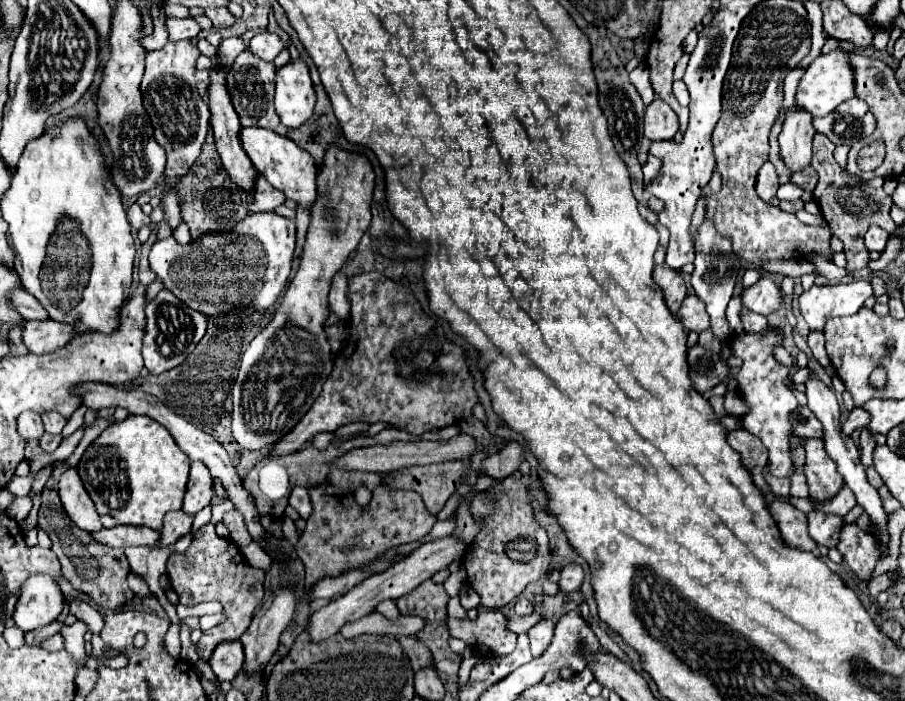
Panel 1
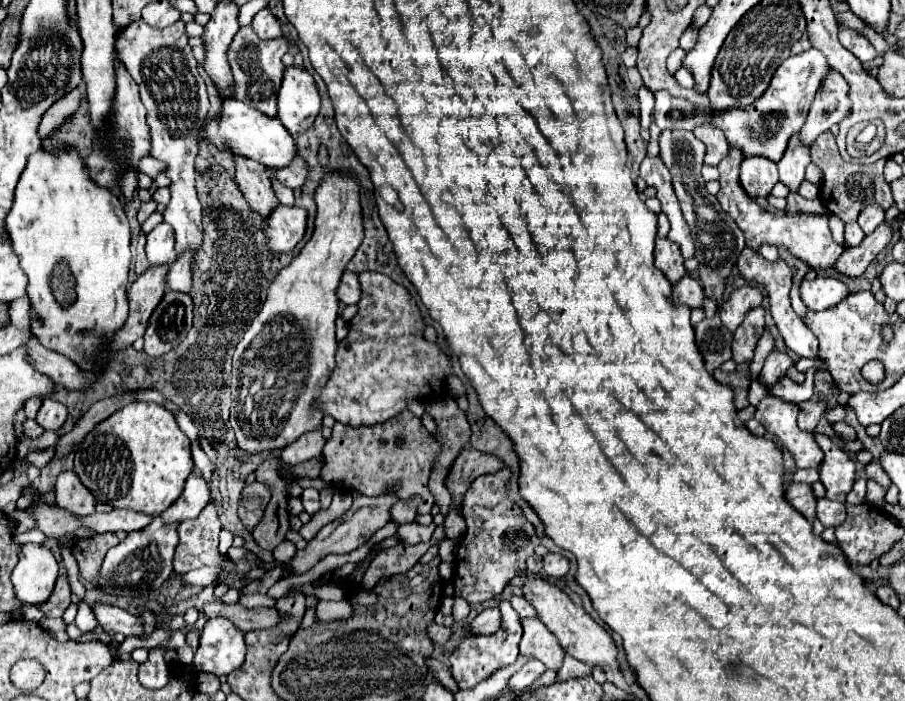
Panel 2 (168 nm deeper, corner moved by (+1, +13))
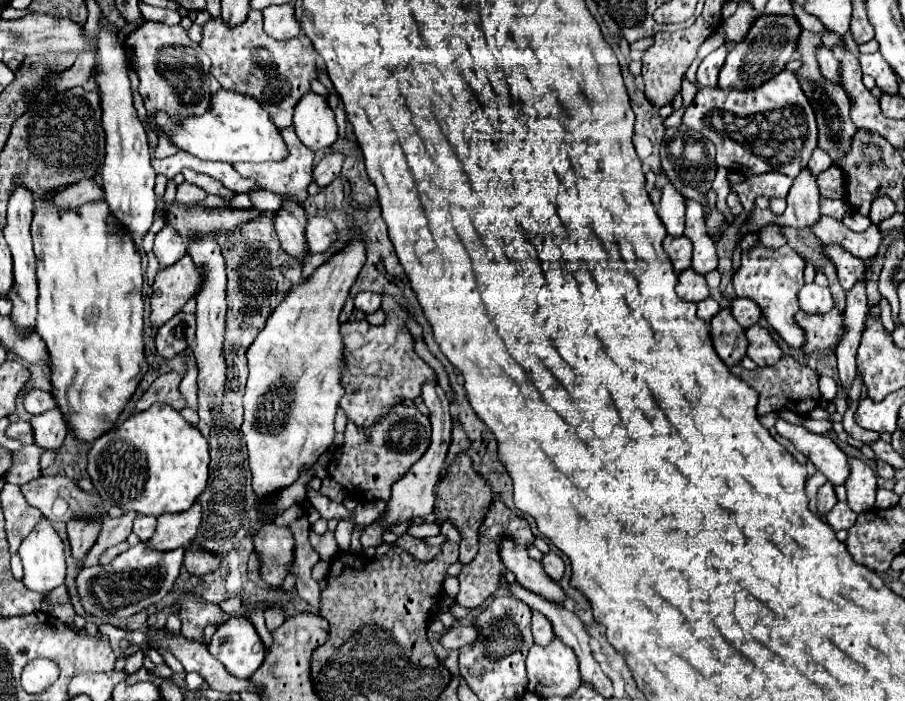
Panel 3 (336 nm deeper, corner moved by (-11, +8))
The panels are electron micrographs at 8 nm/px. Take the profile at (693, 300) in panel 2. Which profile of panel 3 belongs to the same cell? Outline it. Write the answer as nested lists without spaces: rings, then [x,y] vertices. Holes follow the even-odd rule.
[[[684,269],[680,275],[678,275],[678,285],[676,285],[676,293],[680,299],[684,301],[702,301],[708,297],[708,285],[706,285],[706,279],[704,275],[698,275],[696,271],[692,269]]]

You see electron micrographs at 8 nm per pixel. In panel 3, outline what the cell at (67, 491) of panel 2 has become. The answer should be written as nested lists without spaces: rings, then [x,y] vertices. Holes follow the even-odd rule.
[[[70,521],[68,525],[68,539],[70,539],[70,547],[72,547],[72,557],[76,561],[76,567],[82,569],[84,565],[84,557],[88,555],[88,551],[92,549],[92,545],[98,539],[100,527],[102,523],[98,521]]]

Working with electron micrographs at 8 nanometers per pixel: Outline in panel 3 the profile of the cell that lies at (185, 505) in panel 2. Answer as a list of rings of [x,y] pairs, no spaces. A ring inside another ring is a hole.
[[[198,503],[184,513],[160,515],[156,533],[146,545],[156,551],[172,551],[178,547],[186,549],[196,537],[198,525],[200,525],[200,505]]]

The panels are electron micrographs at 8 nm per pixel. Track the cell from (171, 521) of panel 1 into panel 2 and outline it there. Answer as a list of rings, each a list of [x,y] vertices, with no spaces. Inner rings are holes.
[[[154,516],[154,520],[144,528],[130,532],[126,540],[122,540],[118,546],[110,548],[102,570],[100,570],[100,586],[108,594],[116,596],[132,596],[132,598],[142,598],[148,596],[150,592],[158,590],[166,578],[172,572],[172,556],[174,548],[178,544],[178,524],[174,522],[172,526],[164,524],[160,516]]]

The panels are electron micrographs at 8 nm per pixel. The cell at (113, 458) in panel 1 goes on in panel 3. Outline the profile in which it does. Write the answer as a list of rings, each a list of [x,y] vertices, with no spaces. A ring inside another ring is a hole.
[[[154,403],[150,409],[128,417],[122,425],[96,439],[88,451],[88,475],[104,503],[108,507],[116,505],[124,511],[136,511],[152,517],[190,509],[206,487],[208,463],[208,441],[202,437],[202,433],[192,427],[176,409],[162,403]]]

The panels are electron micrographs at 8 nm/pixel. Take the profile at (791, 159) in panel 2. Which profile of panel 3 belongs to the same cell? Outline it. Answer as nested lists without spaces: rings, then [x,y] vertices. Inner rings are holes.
[[[804,169],[794,179],[794,185],[786,197],[788,207],[786,207],[784,215],[776,217],[774,213],[770,213],[770,223],[798,227],[798,229],[802,229],[802,227],[810,229],[820,219],[818,199],[820,199],[820,191],[818,191],[816,179],[812,179],[808,169]]]

